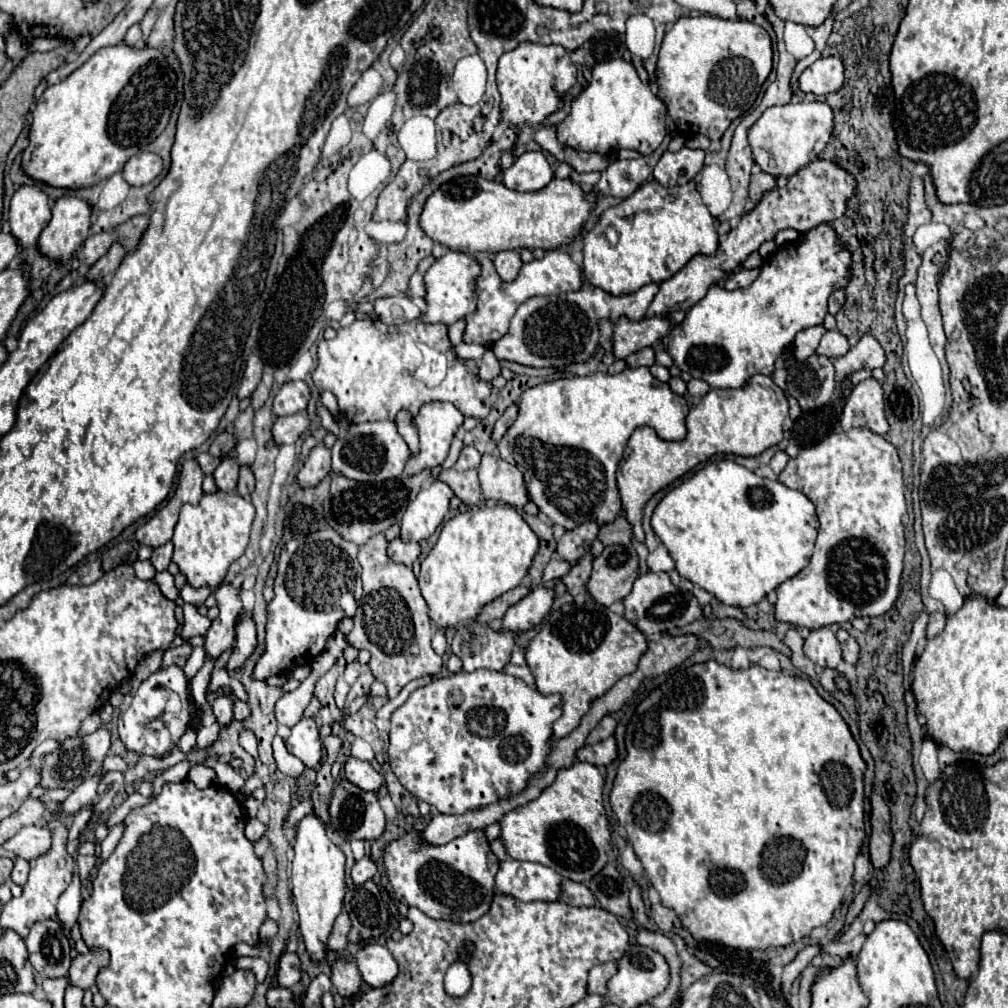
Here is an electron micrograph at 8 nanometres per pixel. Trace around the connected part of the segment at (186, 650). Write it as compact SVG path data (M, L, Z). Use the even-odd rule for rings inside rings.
M182 644L182 646L176 646L176 648L168 648L164 652L164 660L162 660L162 666L170 666L170 664L186 664L188 656L192 652L192 646L190 644Z

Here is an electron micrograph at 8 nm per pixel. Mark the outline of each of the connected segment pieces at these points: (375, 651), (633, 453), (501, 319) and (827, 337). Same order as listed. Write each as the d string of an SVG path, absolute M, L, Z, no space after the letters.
M378 534L374 540L360 546L358 562L362 566L364 584L360 608L364 612L364 624L354 624L354 630L346 640L354 648L368 650L372 654L370 670L376 680L386 684L388 696L394 698L410 680L440 674L442 658L430 646L432 622L418 588L418 580L410 566L394 564L388 558L388 544L386 536Z
M754 376L744 388L738 390L710 390L702 402L690 408L686 418L688 436L682 442L664 442L650 426L636 428L624 450L624 460L618 466L618 488L622 500L622 512L632 526L632 536L644 542L642 512L646 502L670 486L674 480L688 474L698 464L706 462L714 454L734 456L758 456L766 448L776 446L782 434L782 422L788 416L789 404L783 391L769 376Z
M554 250L546 252L544 258L526 262L520 268L520 274L514 282L506 284L500 280L500 276L494 270L492 260L482 258L480 260L482 274L476 280L476 296L478 296L478 308L470 316L466 316L466 332L464 332L464 342L476 342L490 346L490 342L498 342L506 332L510 318L518 310L522 302L526 302L532 296L550 296L558 292L568 292L568 290L580 290L582 288L582 270L580 266L564 252L564 250Z
M832 330L832 332L826 332L816 348L816 354L820 356L826 356L826 358L840 358L844 356L846 352L850 350L848 346L848 340L838 332L838 330Z

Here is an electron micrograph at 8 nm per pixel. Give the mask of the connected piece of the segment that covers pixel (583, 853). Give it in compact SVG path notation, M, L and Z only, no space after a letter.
M586 762L560 770L554 784L530 804L508 812L500 824L506 852L514 860L530 860L554 868L562 878L588 882L606 864L612 852L612 836L604 810L604 778L600 770Z

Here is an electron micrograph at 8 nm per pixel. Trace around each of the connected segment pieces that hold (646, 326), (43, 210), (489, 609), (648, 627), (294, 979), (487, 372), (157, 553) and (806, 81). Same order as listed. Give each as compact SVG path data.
M662 316L644 318L640 322L628 322L626 318L620 318L614 324L614 356L628 358L642 348L656 346L670 334L670 330L670 320Z
M22 184L16 188L10 202L10 232L22 248L36 246L40 232L50 222L48 196L36 184Z
M520 584L518 588L506 592L506 594L500 596L498 600L486 604L486 608L482 608L482 612L480 612L480 616L478 616L478 622L486 622L486 624L488 624L488 622L492 622L492 620L496 620L496 618L502 618L512 604L520 602L520 600L522 600L524 596L528 596L528 594L530 594L530 588L524 586L524 584Z
M648 572L636 578L632 592L624 600L626 606L626 620L630 620L640 632L644 634L660 634L670 628L686 626L694 620L704 618L702 606L698 604L692 592L682 592L676 588L666 572Z
M284 952L280 958L280 968L278 968L278 984L284 988L292 988L300 982L300 958L298 954Z
M488 350L488 352L478 360L478 368L480 368L478 376L480 376L482 380L488 380L488 382L500 374L500 364L498 364L498 360L496 360L496 356L494 356L492 350Z
M166 542L166 544L158 546L158 548L154 550L150 562L152 562L152 566L154 566L156 570L166 570L168 564L172 562L172 544Z
M834 56L820 58L810 68L806 68L800 76L800 90L804 94L826 96L840 92L842 86L844 86L844 66L842 60Z

